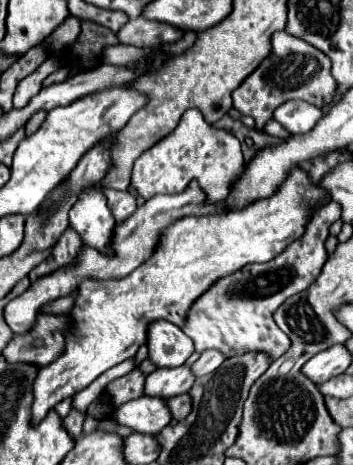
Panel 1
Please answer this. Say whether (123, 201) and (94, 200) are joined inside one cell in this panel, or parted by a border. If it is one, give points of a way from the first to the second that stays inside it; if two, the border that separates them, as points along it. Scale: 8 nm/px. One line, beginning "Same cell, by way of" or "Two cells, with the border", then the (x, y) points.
Two cells, with the border (101, 188), (102, 193), (106, 196), (108, 207), (117, 222)

